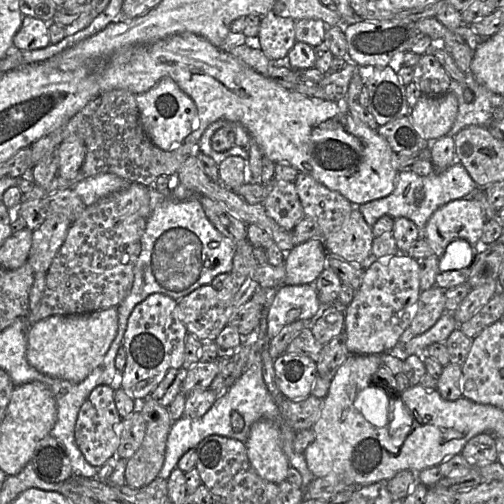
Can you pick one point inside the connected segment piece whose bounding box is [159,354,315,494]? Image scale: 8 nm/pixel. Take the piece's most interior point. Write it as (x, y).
(248, 396)

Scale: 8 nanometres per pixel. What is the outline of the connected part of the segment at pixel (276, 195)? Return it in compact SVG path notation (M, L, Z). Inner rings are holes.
M273 179L265 184L269 186L269 193L263 202L266 213L281 228L292 231L304 217L295 183Z

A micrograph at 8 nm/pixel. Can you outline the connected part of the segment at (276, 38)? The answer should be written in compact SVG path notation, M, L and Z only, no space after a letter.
M271 10L263 15L257 36L258 46L272 61L286 61L296 42L295 20L282 17Z

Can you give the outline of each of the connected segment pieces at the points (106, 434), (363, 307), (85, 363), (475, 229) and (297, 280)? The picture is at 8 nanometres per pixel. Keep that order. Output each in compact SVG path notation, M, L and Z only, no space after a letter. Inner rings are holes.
M110 385L95 387L81 406L75 425L77 446L87 462L96 468L103 466L116 454L120 443L122 418L115 406L114 392Z
M398 252L374 260L364 269L361 286L344 310L344 332L349 353L381 355L395 349L402 340L407 339L420 293L420 263L417 259Z
M115 307L79 315L53 315L30 326L26 359L42 374L80 383L102 363L117 331L118 312Z
M473 196L452 200L439 207L429 218L422 231L434 254L441 256L448 245L456 239L464 239L472 246L480 245L487 218L480 202Z
M321 238L295 245L285 254L284 285L313 284L327 265L327 251Z

